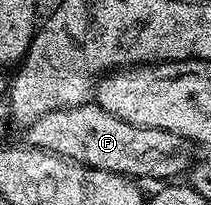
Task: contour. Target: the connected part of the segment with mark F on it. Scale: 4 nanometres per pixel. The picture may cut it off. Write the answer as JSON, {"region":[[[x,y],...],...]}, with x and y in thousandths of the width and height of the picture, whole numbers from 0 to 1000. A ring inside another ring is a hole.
{"region":[[[436,493],[389,498],[379,517],[303,517],[185,561],[114,634],[114,688],[142,712],[441,824],[597,854],[630,878],[853,873],[839,863],[853,849],[863,863],[891,834],[924,771],[919,717],[891,673],[754,624],[659,624],[640,605],[602,605],[602,585],[564,585],[564,566],[488,546],[488,527]]]}

